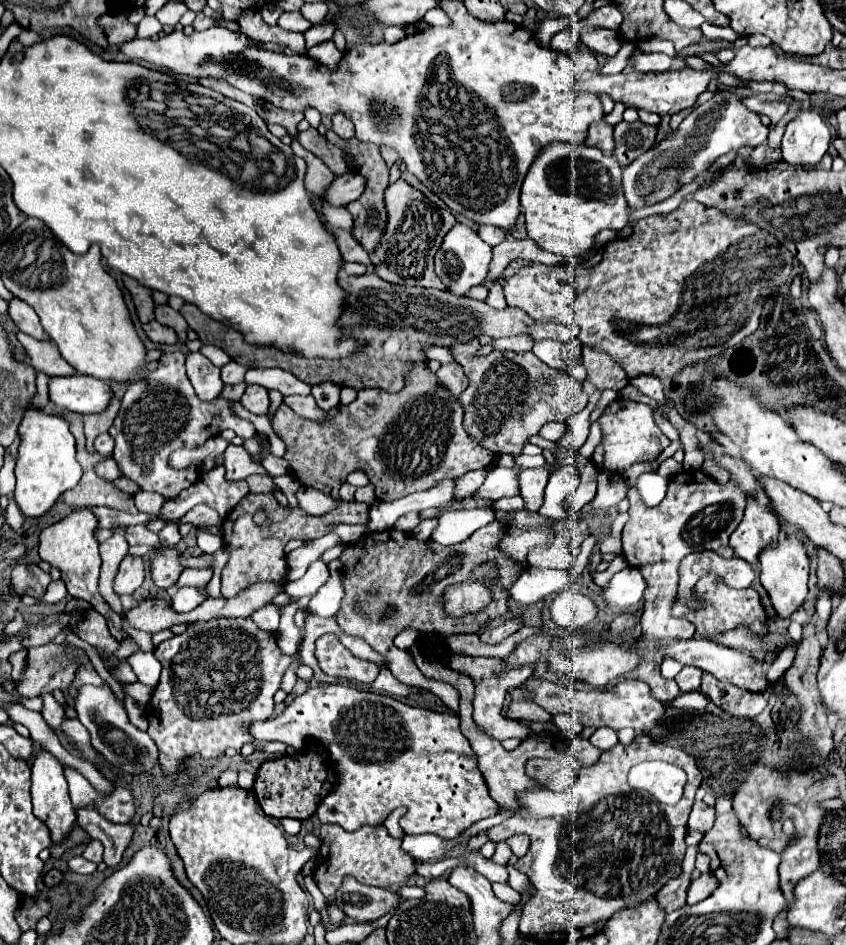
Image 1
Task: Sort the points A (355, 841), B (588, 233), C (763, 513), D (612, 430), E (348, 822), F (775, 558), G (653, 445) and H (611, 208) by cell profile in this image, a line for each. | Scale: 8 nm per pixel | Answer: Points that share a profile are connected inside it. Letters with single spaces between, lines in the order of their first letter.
A
B H
C
D G
E
F

